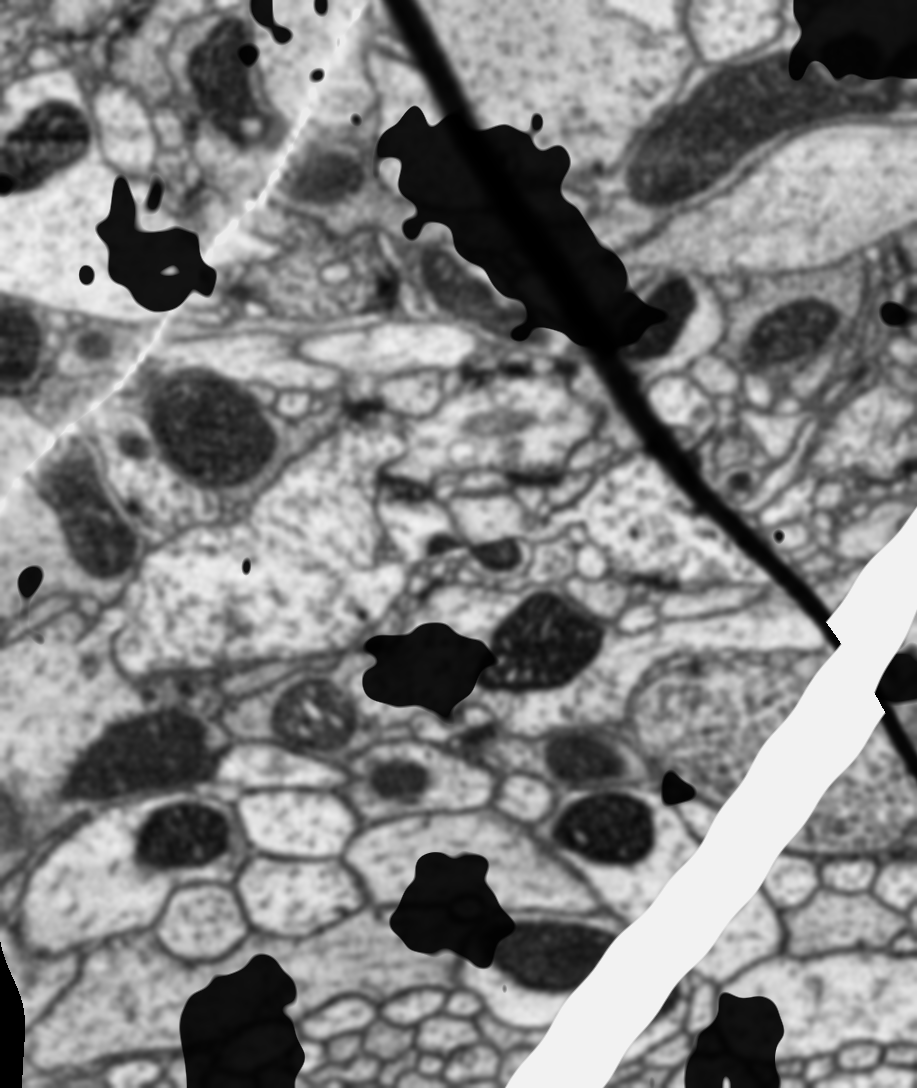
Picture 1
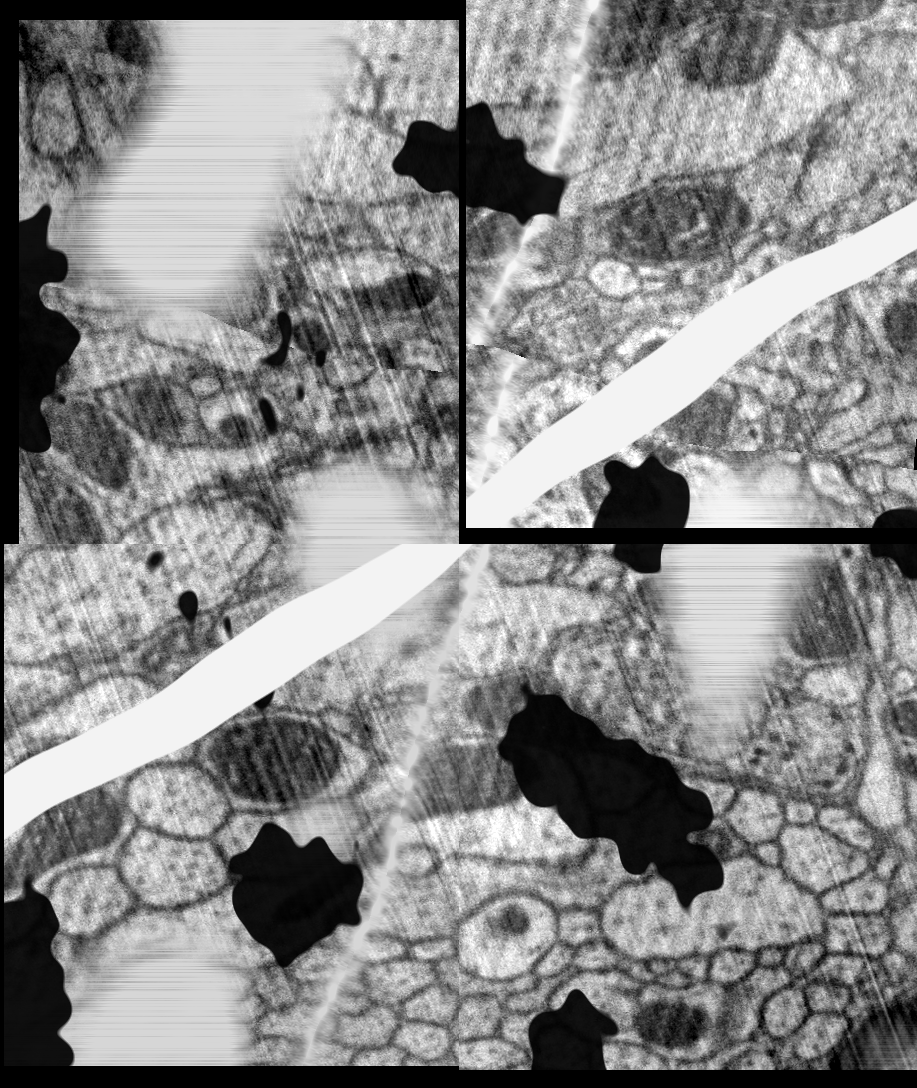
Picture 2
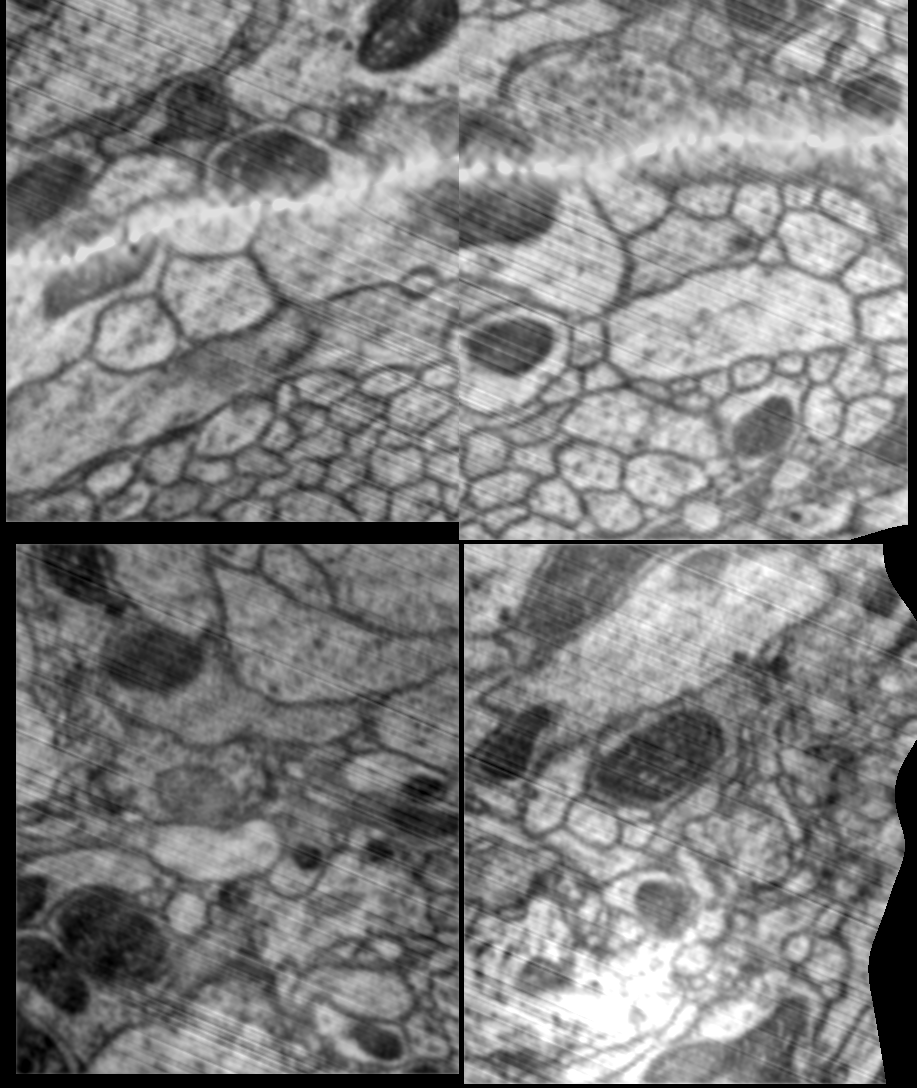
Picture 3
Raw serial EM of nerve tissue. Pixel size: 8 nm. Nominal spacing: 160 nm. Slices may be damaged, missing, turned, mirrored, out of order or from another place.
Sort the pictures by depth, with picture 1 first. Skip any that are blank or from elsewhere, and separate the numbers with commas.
1, 3, 2

